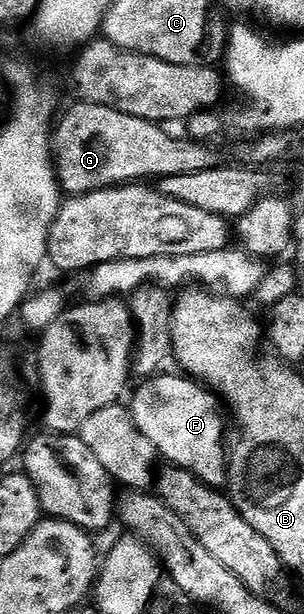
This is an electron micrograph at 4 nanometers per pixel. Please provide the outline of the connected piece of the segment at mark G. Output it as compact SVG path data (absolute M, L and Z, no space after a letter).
M77 102L74 108L67 109L62 116L60 113L51 137L53 163L62 193L66 197L83 196L88 192L99 192L104 188L115 188L123 184L153 182L163 176L199 174L222 163L220 154L209 145L212 143L190 138L180 140L179 137L168 136L165 132L168 131L162 125L151 120L135 118L131 114L119 114L119 110L111 110L107 106Z

